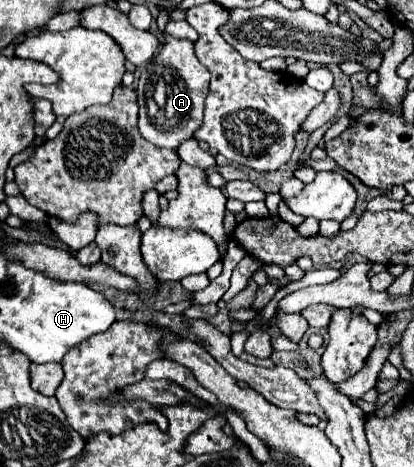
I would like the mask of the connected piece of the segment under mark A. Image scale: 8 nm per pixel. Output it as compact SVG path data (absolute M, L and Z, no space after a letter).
M167 35L165 45L159 49L159 55L147 63L147 67L141 69L137 97L139 97L139 131L141 135L151 143L163 143L163 147L177 151L181 143L187 139L193 139L193 133L203 125L203 111L205 111L205 99L209 95L209 71L199 63L199 59L193 53L191 41L181 41L171 35Z

